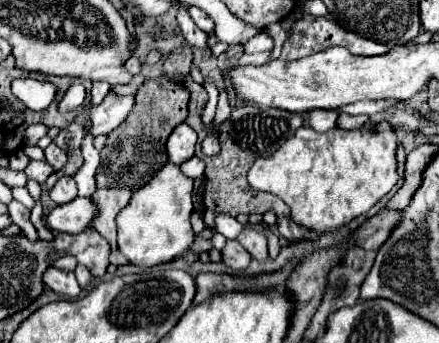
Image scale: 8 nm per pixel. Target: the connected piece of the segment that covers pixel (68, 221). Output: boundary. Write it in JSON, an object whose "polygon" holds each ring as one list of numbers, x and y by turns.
{"polygon":[[77,197,65,205,57,205,47,215,47,225,53,231,77,235,91,227,93,217,97,217,97,205,91,197]]}

